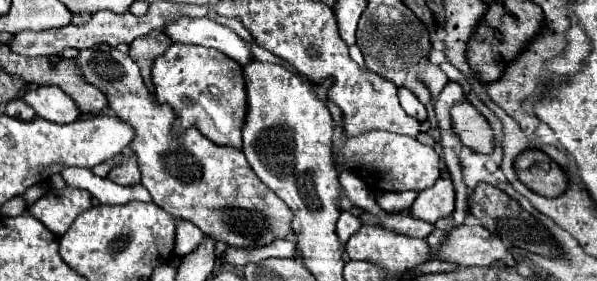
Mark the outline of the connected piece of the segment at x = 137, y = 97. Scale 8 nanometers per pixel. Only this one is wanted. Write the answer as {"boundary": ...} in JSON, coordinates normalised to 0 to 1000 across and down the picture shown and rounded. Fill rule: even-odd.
{"boundary":[[[162,160],[136,181],[126,217],[139,274],[176,331],[183,388],[223,452],[226,488],[216,523],[236,601],[236,658],[246,665],[260,730],[290,772],[320,786],[347,843],[387,879],[441,879],[457,851],[491,843],[491,758],[430,637],[407,537],[360,516],[330,452],[293,473],[290,438],[296,402],[290,381],[253,352],[233,238],[216,196],[183,160]]]}

